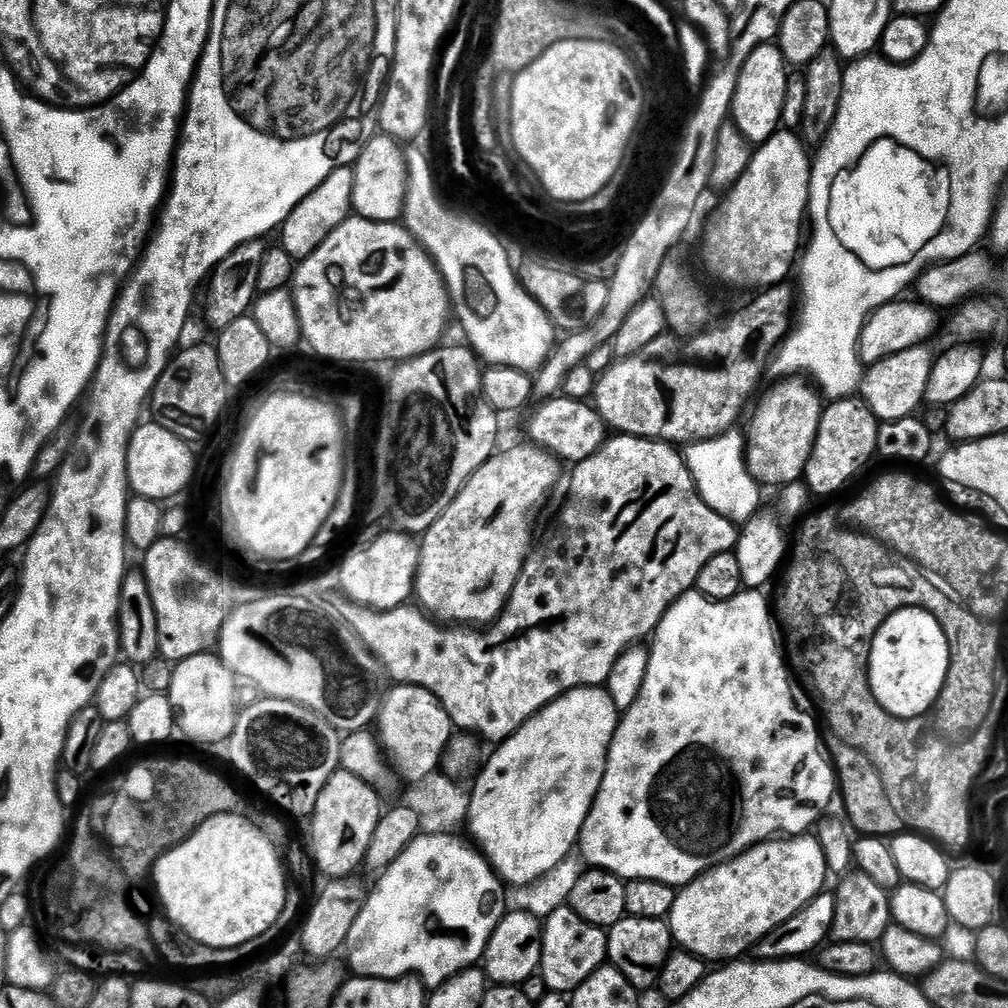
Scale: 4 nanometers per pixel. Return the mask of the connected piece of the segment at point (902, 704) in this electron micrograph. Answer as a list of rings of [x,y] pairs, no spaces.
[[[911,606],[893,613],[872,639],[868,677],[874,698],[885,710],[903,720],[914,720],[935,709],[949,666],[950,646],[939,619],[925,608]]]

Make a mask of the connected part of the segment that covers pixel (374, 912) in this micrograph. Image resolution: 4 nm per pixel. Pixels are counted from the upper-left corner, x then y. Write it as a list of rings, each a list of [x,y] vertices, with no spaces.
[[[452,834],[443,836],[419,835],[400,857],[393,862],[390,867],[383,869],[380,881],[376,884],[376,889],[372,893],[368,892],[366,899],[361,906],[361,912],[357,920],[350,927],[350,934],[346,943],[346,952],[348,950],[348,964],[353,968],[355,975],[360,978],[371,978],[374,980],[398,980],[401,978],[415,978],[424,985],[425,989],[435,990],[443,986],[452,976],[464,972],[467,968],[479,965],[484,958],[484,951],[498,926],[502,915],[501,909],[496,909],[496,903],[500,900],[500,888],[502,881],[492,870],[492,865],[484,859],[483,855],[475,847],[467,848],[457,837]]]

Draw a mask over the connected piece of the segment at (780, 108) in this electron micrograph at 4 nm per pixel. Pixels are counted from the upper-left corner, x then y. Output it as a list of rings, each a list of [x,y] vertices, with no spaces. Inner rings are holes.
[[[775,43],[759,44],[746,58],[745,65],[742,66],[740,77],[737,80],[737,88],[734,90],[730,120],[736,125],[740,135],[748,141],[749,145],[763,144],[765,140],[776,135],[781,127],[780,115],[784,112],[784,99],[788,96],[788,72],[790,72],[789,65],[784,63],[784,56]]]

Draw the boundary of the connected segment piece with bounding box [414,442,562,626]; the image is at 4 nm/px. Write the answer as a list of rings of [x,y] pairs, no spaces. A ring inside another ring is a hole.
[[[528,442],[523,443],[518,445],[517,448],[508,448],[505,452],[500,450],[491,456],[464,483],[462,490],[454,498],[454,502],[450,502],[450,506],[446,506],[445,512],[438,517],[437,521],[430,526],[427,532],[423,533],[422,539],[419,541],[420,557],[418,558],[418,568],[416,570],[414,600],[433,621],[443,622],[448,626],[491,626],[504,613],[504,608],[508,604],[510,594],[518,582],[518,574],[528,560],[528,553],[534,547],[534,541],[532,541],[532,522],[529,519],[532,514],[531,511],[547,496],[548,491],[559,482],[560,467],[562,467],[561,461],[553,456],[551,452],[546,452],[543,448],[537,448]]]

